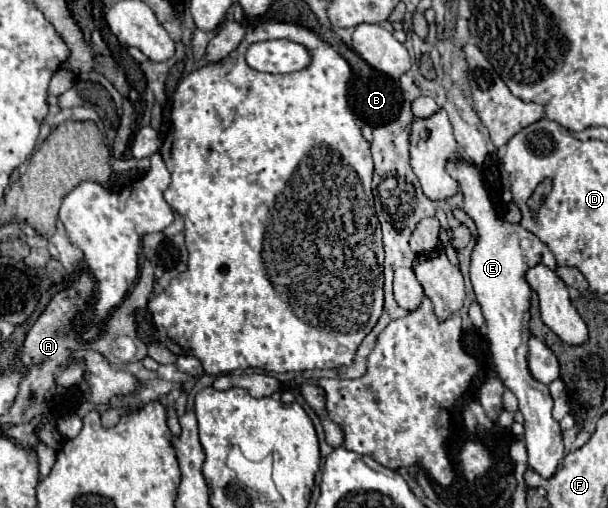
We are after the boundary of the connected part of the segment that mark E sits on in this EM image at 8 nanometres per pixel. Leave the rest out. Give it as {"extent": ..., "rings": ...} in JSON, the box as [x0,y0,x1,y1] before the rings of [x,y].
{"extent":[448,160,564,478],"rings":[[[448,160],[448,174],[458,180],[460,190],[464,194],[464,212],[474,220],[478,238],[470,258],[470,280],[476,292],[476,300],[482,306],[482,314],[488,324],[488,342],[492,352],[492,362],[502,378],[504,386],[510,388],[520,404],[520,412],[524,416],[524,439],[528,456],[528,464],[542,478],[552,478],[556,474],[558,462],[564,457],[562,431],[558,422],[552,418],[552,396],[546,384],[536,382],[526,364],[526,350],[530,338],[530,297],[532,290],[526,282],[526,270],[536,264],[556,264],[548,246],[542,244],[534,234],[524,230],[520,224],[512,224],[500,220],[494,212],[490,196],[484,188],[480,170],[464,160]]]}

